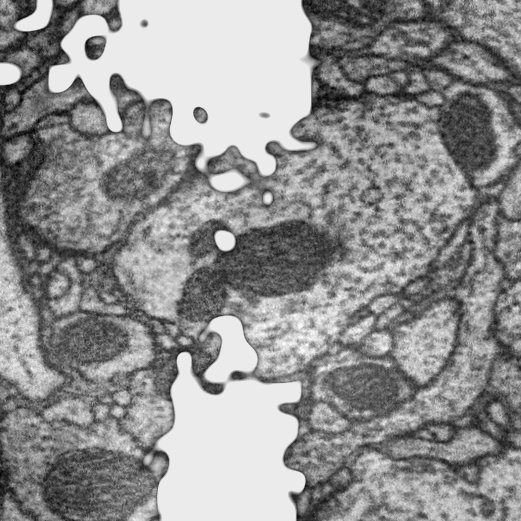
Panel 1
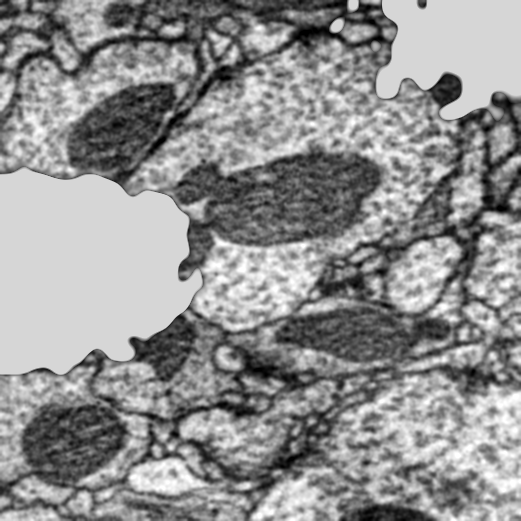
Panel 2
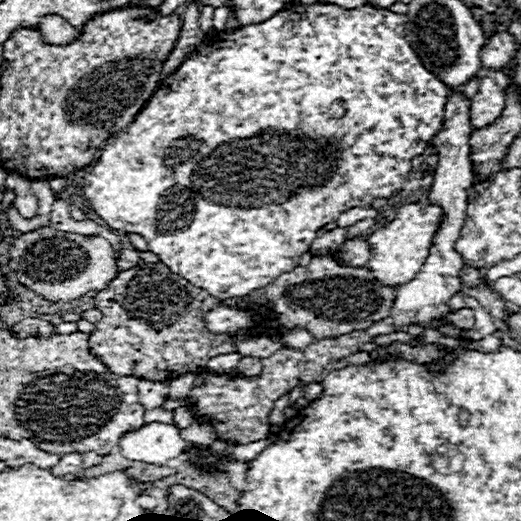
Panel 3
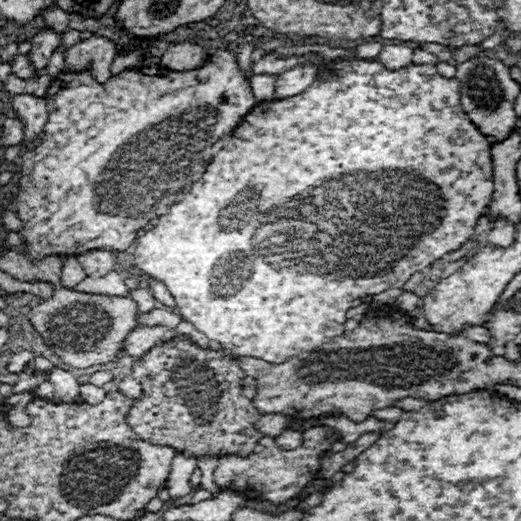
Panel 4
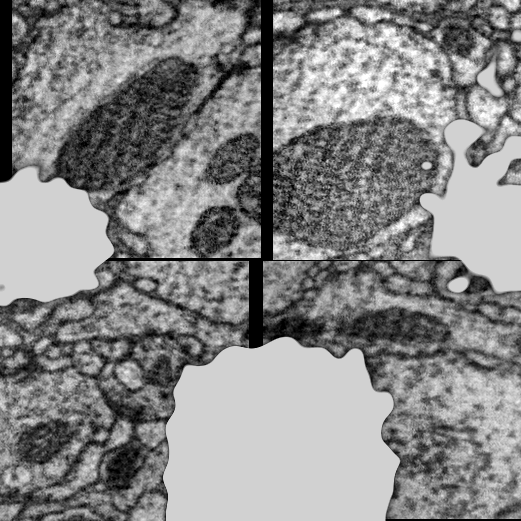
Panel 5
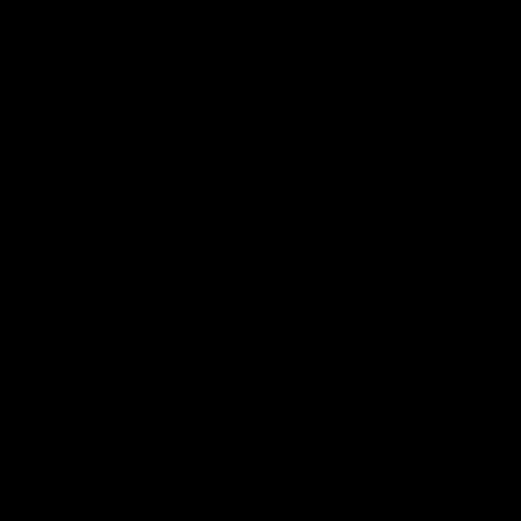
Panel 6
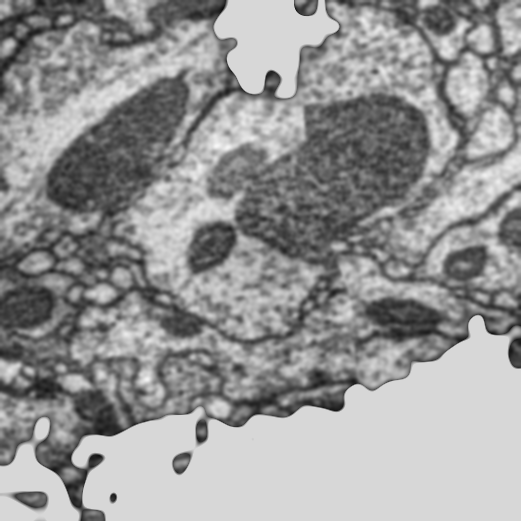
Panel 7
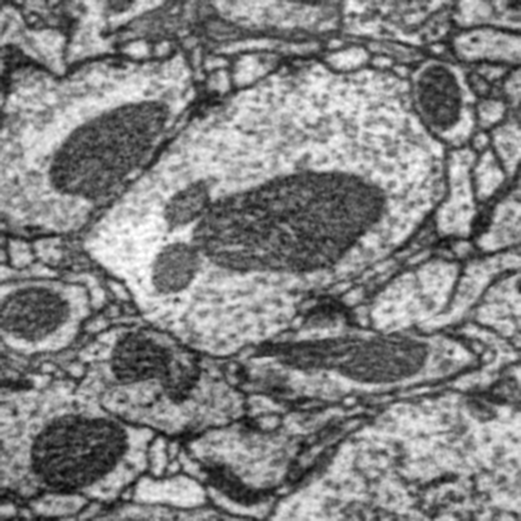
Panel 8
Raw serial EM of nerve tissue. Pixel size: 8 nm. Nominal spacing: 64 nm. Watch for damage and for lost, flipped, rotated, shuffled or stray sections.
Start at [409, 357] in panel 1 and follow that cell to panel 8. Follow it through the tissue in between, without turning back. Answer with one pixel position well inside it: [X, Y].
[409, 304]

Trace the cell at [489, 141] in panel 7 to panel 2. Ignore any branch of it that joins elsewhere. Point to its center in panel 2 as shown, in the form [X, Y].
[502, 141]

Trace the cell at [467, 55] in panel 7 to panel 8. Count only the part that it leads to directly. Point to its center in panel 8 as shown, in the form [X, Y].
[456, 218]

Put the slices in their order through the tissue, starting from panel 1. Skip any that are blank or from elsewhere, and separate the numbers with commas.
1, 3, 2, 8, 4, 5, 7

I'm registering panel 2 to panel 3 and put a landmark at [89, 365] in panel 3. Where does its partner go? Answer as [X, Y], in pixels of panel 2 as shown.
[100, 400]

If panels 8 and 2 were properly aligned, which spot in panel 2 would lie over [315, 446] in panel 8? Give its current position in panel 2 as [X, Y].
[305, 426]

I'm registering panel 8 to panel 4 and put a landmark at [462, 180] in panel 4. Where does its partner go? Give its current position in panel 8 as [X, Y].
[414, 179]

